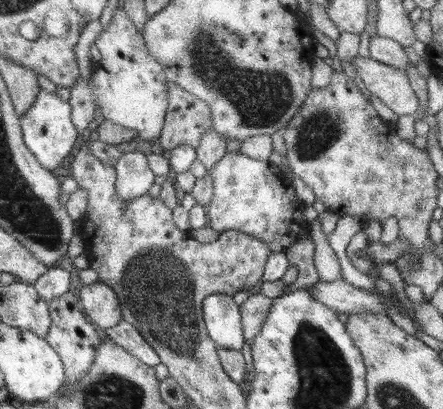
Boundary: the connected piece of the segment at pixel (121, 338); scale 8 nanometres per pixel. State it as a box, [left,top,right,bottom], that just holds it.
[102,319,161,367]

